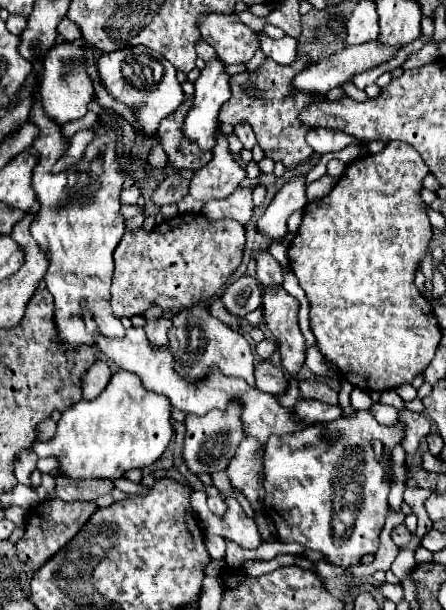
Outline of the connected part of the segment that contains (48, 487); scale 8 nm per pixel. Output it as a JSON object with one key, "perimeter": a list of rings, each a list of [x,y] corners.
{"perimeter":[[[52,474],[42,475],[42,482],[36,488],[36,492],[41,500],[56,498],[55,478]]]}

